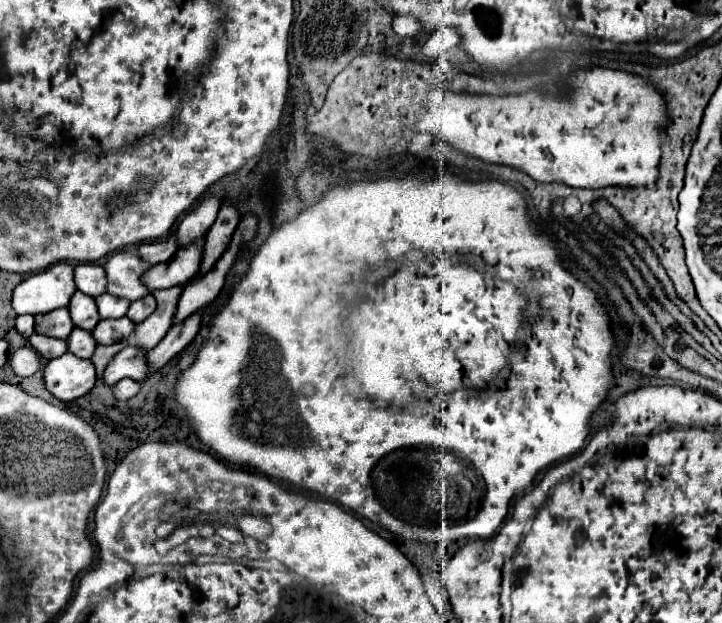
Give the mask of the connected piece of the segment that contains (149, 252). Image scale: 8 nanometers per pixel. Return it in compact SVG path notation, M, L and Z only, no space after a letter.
M172 234L166 242L146 242L146 244L140 244L138 246L138 256L148 262L150 266L154 264L162 264L166 260L170 260L178 250L178 244L176 244L176 236Z

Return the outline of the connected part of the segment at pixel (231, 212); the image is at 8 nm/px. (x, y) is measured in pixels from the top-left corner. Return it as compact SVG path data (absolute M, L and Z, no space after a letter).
M222 204L216 222L212 224L212 228L208 230L206 238L204 238L204 248L202 248L202 262L200 262L200 272L198 278L204 276L216 262L218 258L224 254L224 250L228 248L232 234L236 230L240 222L240 214L234 206L230 204Z

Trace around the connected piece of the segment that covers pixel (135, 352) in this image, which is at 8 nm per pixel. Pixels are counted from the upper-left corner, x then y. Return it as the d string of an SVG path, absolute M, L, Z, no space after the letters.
M128 346L124 350L120 350L112 362L108 364L108 368L104 370L102 382L108 386L114 386L120 378L134 378L138 382L142 382L144 378L148 378L148 366L144 360L144 350L136 348L136 346Z

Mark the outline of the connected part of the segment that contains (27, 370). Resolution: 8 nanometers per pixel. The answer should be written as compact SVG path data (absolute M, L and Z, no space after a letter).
M18 348L10 356L8 364L16 376L32 376L36 370L40 370L40 358L32 348Z

